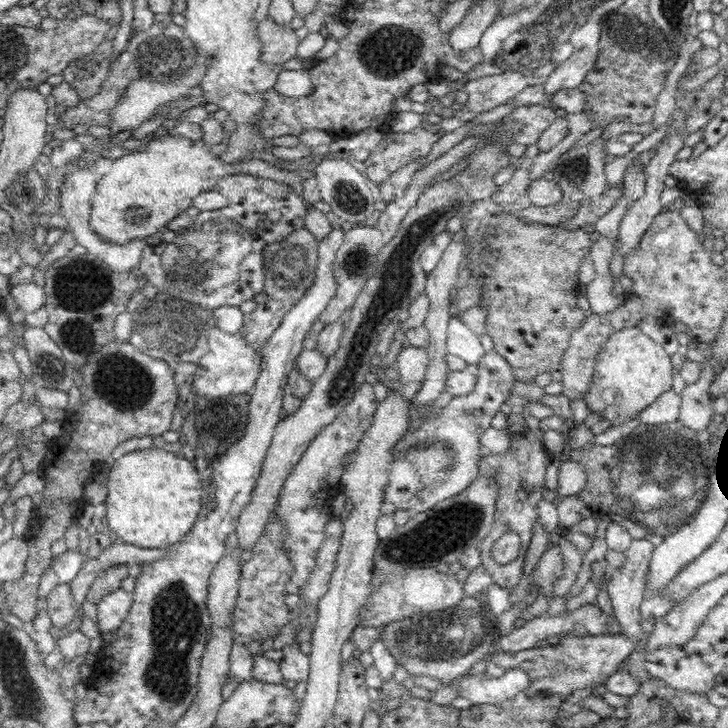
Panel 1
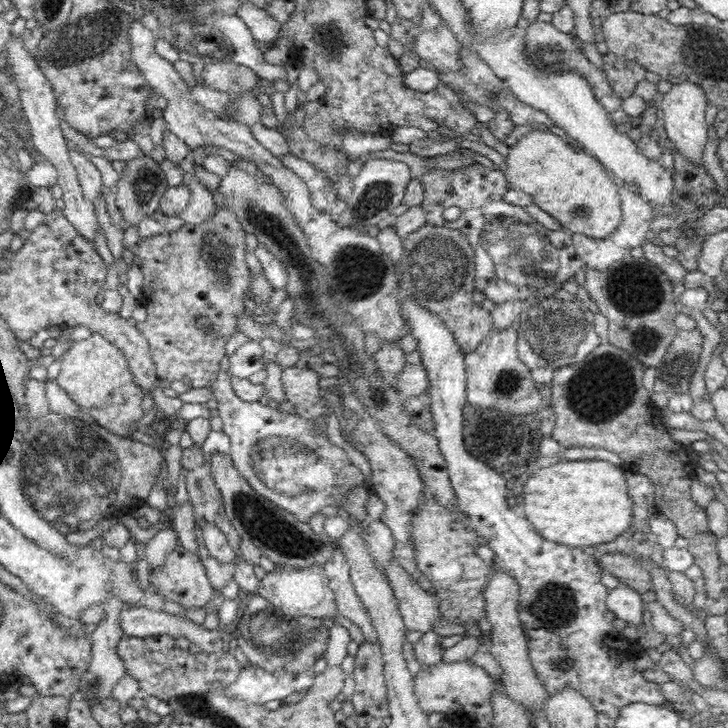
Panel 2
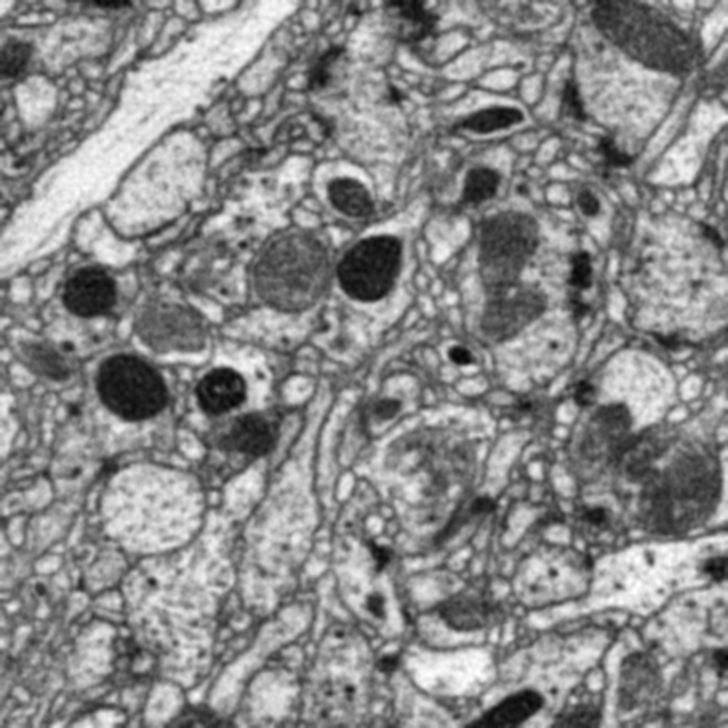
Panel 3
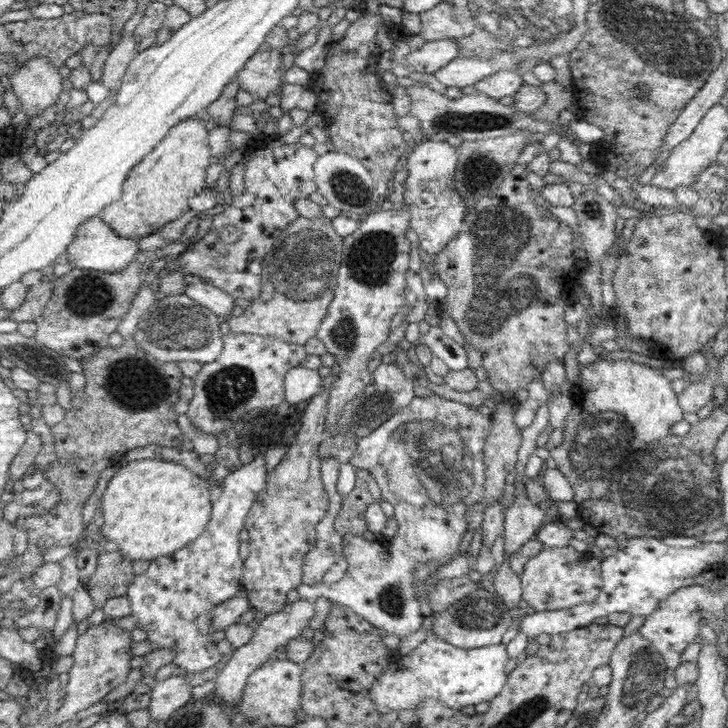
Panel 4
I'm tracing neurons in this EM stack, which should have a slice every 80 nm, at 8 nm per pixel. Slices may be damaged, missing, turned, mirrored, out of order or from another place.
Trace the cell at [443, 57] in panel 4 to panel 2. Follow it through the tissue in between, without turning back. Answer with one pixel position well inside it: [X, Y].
[262, 28]

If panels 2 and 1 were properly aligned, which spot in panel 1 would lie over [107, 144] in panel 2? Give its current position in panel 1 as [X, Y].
[617, 141]

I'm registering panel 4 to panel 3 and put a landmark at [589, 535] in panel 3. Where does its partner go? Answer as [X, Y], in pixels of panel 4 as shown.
[593, 540]

